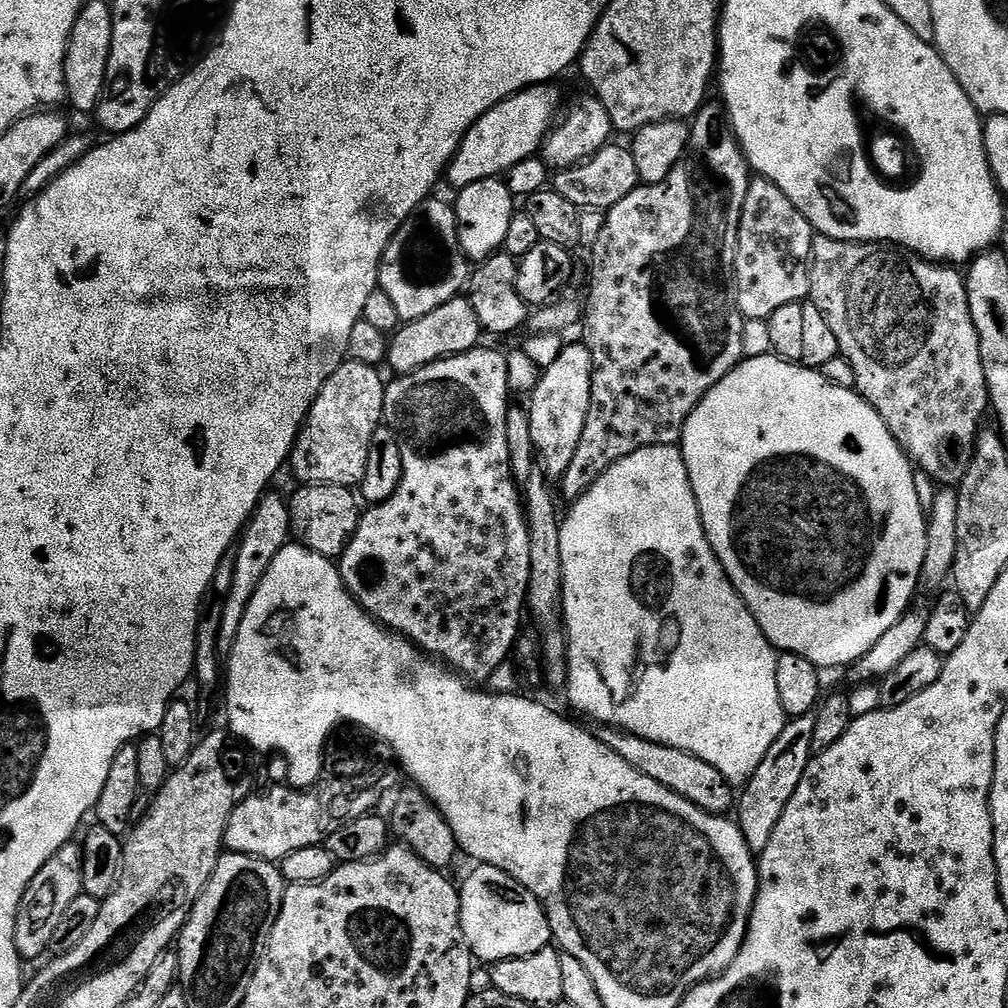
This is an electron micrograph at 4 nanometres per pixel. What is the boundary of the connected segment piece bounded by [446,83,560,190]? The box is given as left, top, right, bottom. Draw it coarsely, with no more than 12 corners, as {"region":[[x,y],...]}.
{"region":[[524,88],[475,120],[446,169],[453,189],[541,151],[560,92]]}

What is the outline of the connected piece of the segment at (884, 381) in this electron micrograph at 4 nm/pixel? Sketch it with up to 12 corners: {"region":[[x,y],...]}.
{"region":[[817,235],[810,300],[855,391],[955,485],[990,408],[968,285]]}

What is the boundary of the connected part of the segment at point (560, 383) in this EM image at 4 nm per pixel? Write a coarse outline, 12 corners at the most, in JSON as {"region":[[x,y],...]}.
{"region":[[565,343],[527,405],[549,477],[566,474],[590,410],[592,359]]}

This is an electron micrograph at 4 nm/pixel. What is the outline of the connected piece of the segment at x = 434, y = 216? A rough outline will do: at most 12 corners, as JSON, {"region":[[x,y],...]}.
{"region":[[423,200],[390,238],[379,291],[401,321],[470,279],[456,209]]}

